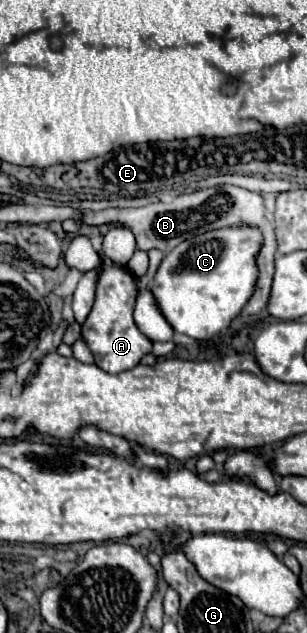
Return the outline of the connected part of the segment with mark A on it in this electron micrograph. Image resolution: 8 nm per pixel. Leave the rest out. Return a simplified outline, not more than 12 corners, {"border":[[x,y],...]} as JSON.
{"border":[[102,263],[82,325],[96,365],[122,373],[152,351],[134,323],[136,277]]}

